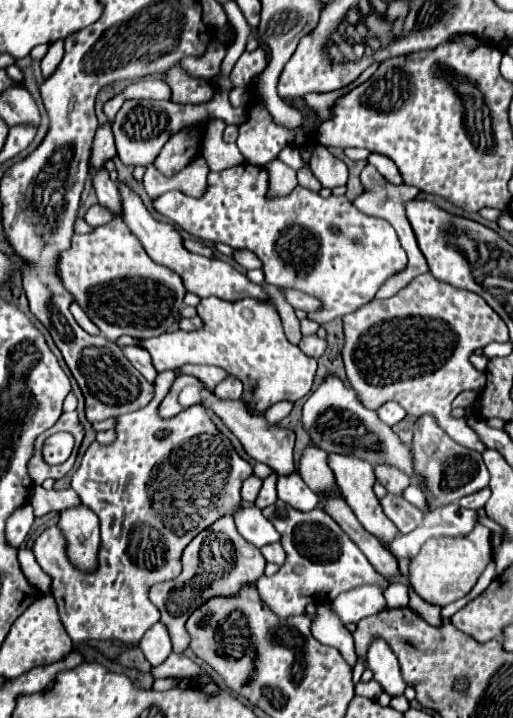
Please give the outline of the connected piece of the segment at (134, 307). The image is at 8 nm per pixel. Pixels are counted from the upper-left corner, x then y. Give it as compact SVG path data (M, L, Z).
M114 218L88 234L74 234L70 248L58 254L56 274L110 342L124 334L138 340L164 334L174 324L186 294L182 278L156 264L122 218Z

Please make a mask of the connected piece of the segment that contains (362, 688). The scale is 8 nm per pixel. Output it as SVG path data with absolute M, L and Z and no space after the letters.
M358 682L356 684L356 694L360 694L360 696L368 696L368 698L372 698L372 700L378 700L378 696L382 694L382 690L380 690L380 684L378 682Z

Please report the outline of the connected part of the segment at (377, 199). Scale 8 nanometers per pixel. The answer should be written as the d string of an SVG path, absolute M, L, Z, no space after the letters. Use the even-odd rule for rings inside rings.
M366 164L366 166L364 166L364 170L362 170L362 174L360 174L360 180L362 180L364 192L354 200L354 206L356 206L360 212L368 214L368 216L380 216L380 218L388 220L388 222L394 226L394 230L398 232L400 244L402 244L402 248L404 248L406 254L408 254L408 266L406 266L404 270L400 270L398 274L392 274L392 278L388 278L388 282L384 284L384 288L380 288L378 294L376 294L376 298L390 298L390 296L394 296L400 288L404 288L414 276L428 272L428 264L426 264L424 256L420 254L420 248L418 248L418 244L416 244L416 236L412 234L412 228L408 226L408 218L406 218L406 214L404 214L406 202L410 202L410 200L414 200L414 198L418 196L418 188L408 186L408 184L402 184L402 186L390 184L372 164Z

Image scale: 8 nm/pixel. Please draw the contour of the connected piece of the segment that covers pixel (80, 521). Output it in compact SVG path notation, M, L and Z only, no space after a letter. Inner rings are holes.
M80 504L60 514L58 528L66 540L68 560L82 572L94 572L100 548L98 516Z

